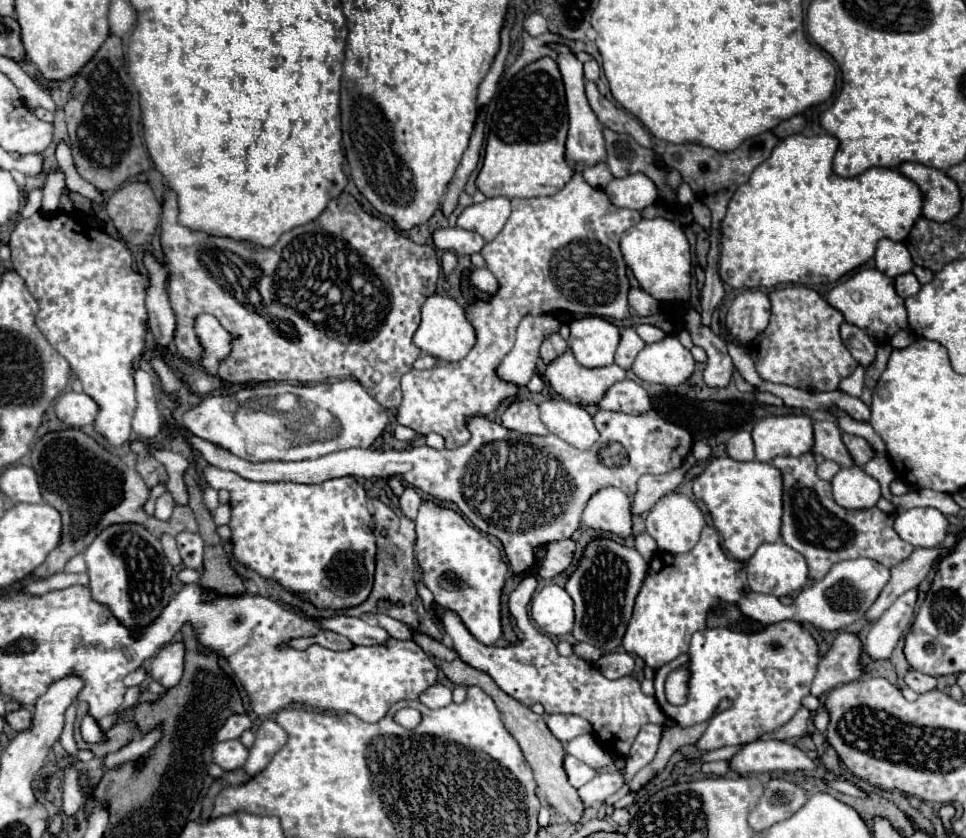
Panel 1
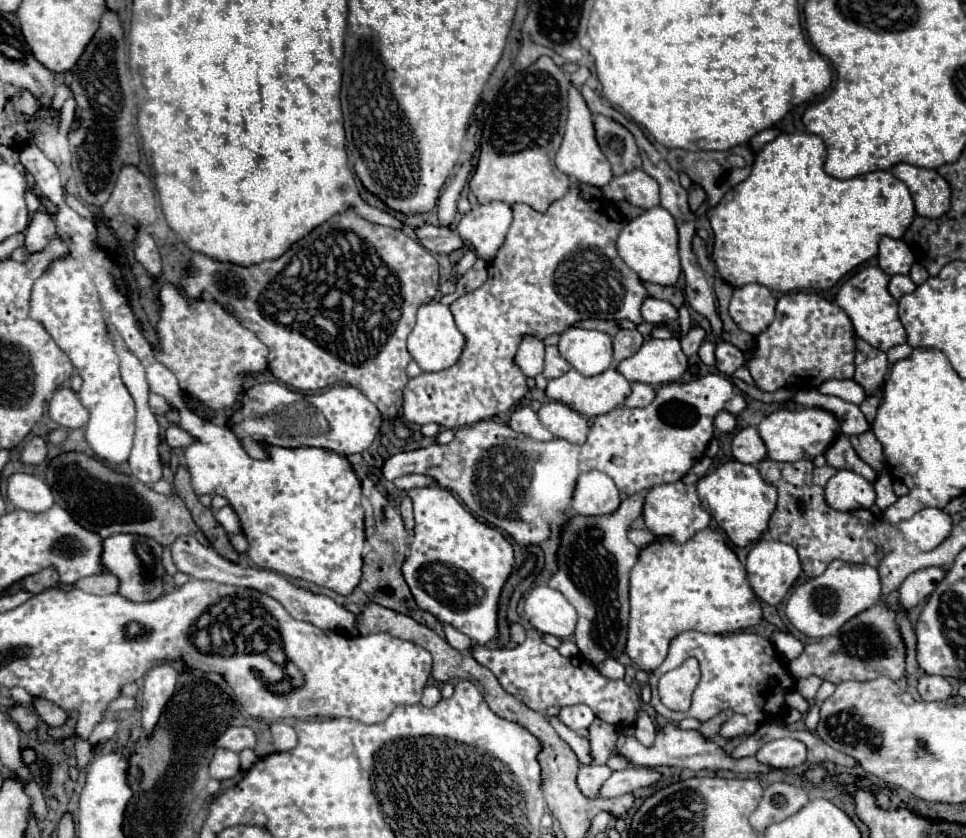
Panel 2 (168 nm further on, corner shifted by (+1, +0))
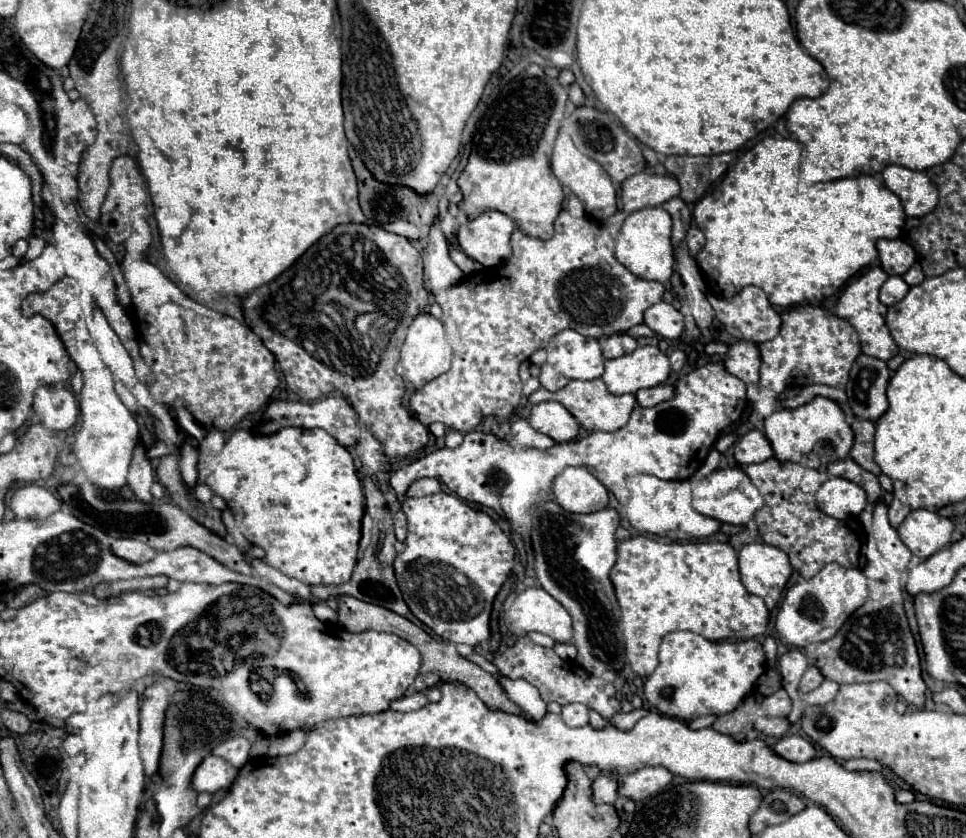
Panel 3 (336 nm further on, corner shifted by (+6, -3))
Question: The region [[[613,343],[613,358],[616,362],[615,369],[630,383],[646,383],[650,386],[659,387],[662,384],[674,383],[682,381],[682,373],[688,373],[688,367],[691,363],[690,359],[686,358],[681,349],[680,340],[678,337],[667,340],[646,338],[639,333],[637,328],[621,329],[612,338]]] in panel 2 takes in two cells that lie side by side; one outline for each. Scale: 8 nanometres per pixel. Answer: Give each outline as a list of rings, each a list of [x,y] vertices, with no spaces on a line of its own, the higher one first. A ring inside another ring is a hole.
[[[637,328],[632,330],[621,329],[621,331],[618,331],[616,336],[612,338],[615,362],[621,362],[622,359],[627,359],[638,352],[645,339],[646,337],[640,334]]]
[[[678,337],[667,340],[646,338],[640,350],[615,364],[615,369],[630,383],[662,384],[682,381],[688,373],[690,359],[681,349]]]

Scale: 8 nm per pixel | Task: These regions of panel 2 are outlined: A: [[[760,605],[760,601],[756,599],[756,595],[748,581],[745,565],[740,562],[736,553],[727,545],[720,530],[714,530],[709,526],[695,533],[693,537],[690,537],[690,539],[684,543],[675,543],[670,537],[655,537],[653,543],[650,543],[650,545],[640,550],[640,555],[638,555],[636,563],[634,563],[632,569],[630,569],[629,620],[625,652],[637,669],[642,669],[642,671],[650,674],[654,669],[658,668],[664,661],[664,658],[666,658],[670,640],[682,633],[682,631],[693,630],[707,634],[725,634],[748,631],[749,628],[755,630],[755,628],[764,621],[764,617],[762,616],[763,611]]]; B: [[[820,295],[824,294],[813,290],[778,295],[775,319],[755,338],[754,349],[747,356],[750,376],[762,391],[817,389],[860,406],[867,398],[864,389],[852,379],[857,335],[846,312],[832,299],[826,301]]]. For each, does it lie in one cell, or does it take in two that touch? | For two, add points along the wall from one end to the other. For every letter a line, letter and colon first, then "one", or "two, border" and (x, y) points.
A: one
B: two, border (851, 379), (828, 378), (816, 388)

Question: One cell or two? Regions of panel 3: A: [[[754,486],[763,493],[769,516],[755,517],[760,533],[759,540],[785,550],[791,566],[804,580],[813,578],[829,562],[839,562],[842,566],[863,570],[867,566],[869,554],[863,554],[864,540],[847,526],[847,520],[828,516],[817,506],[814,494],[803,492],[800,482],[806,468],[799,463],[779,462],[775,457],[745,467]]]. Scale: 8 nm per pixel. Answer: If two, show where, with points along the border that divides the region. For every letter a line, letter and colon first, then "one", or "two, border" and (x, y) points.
A: one

